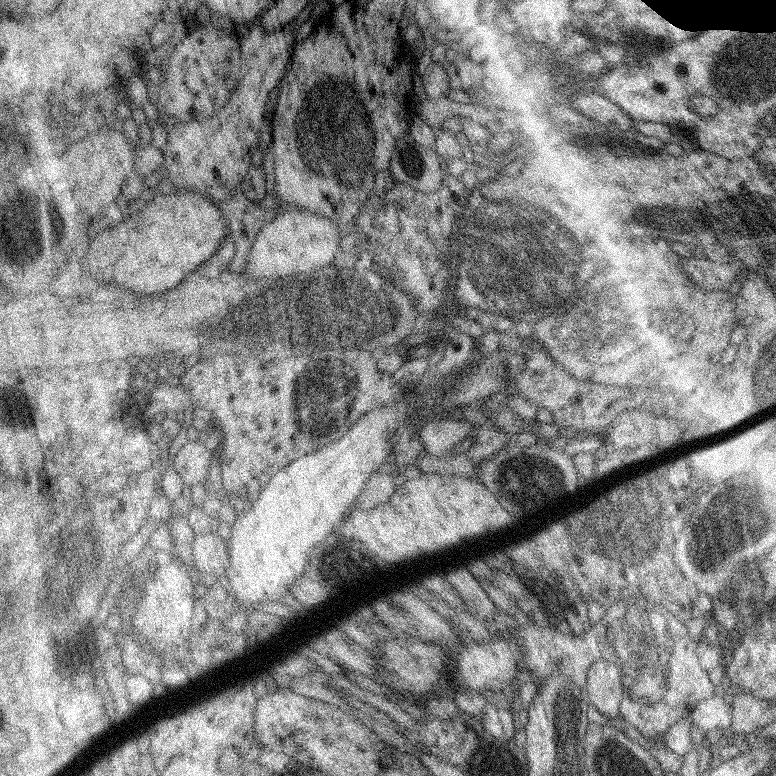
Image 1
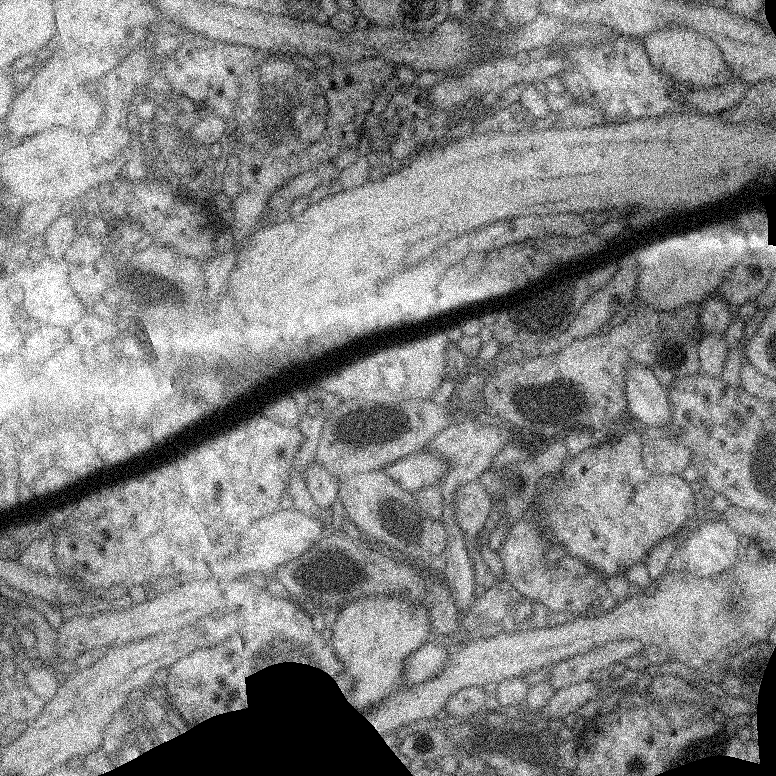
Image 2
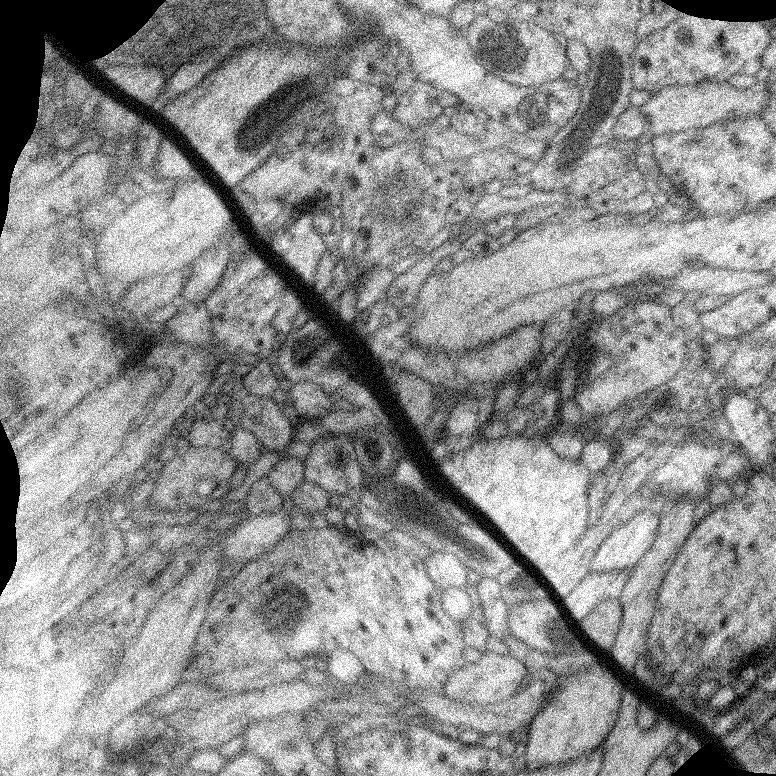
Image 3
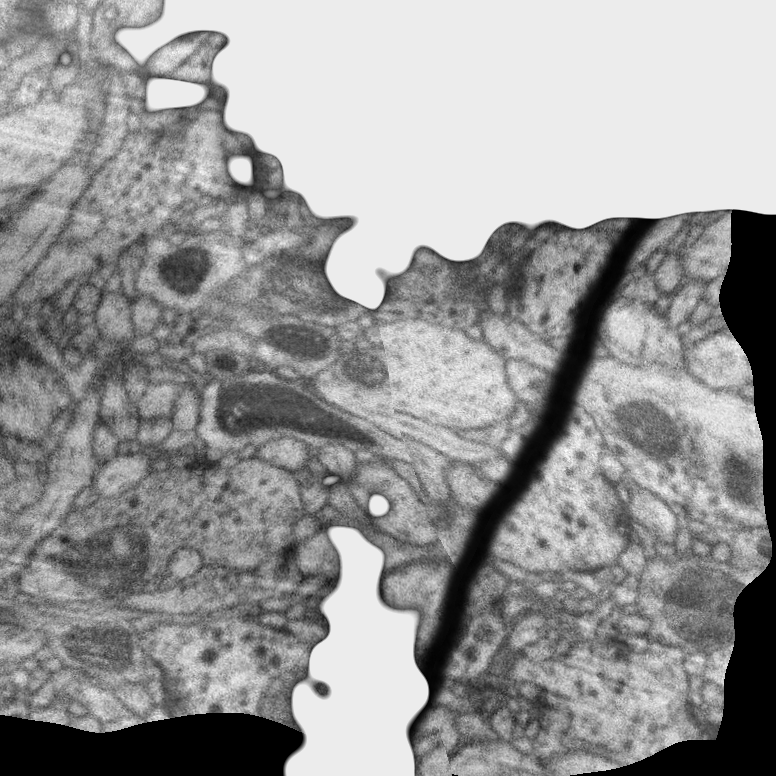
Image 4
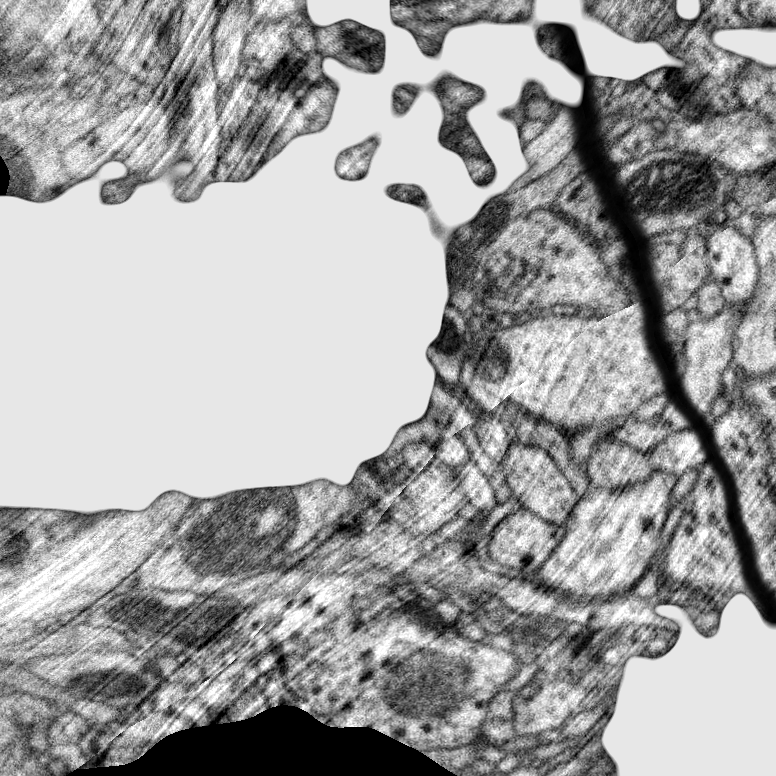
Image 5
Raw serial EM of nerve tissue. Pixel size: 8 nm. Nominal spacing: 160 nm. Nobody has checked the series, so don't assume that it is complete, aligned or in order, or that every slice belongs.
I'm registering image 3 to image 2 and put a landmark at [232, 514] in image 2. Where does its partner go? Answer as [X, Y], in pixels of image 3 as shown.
[415, 664]

